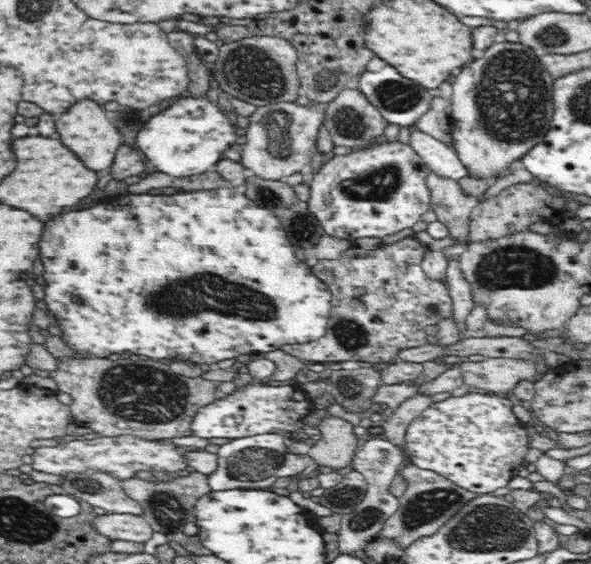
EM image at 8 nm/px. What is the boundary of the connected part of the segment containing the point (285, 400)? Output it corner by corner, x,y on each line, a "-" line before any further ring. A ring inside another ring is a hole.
265,357
250,361
247,366
248,373
255,380
199,409
191,422
191,434
207,439
233,440
262,434
292,437
293,432
301,428
311,431
311,426
305,423
305,418
313,410
313,401
307,394
294,385
272,386
259,382
258,380
268,380
276,369
275,363

